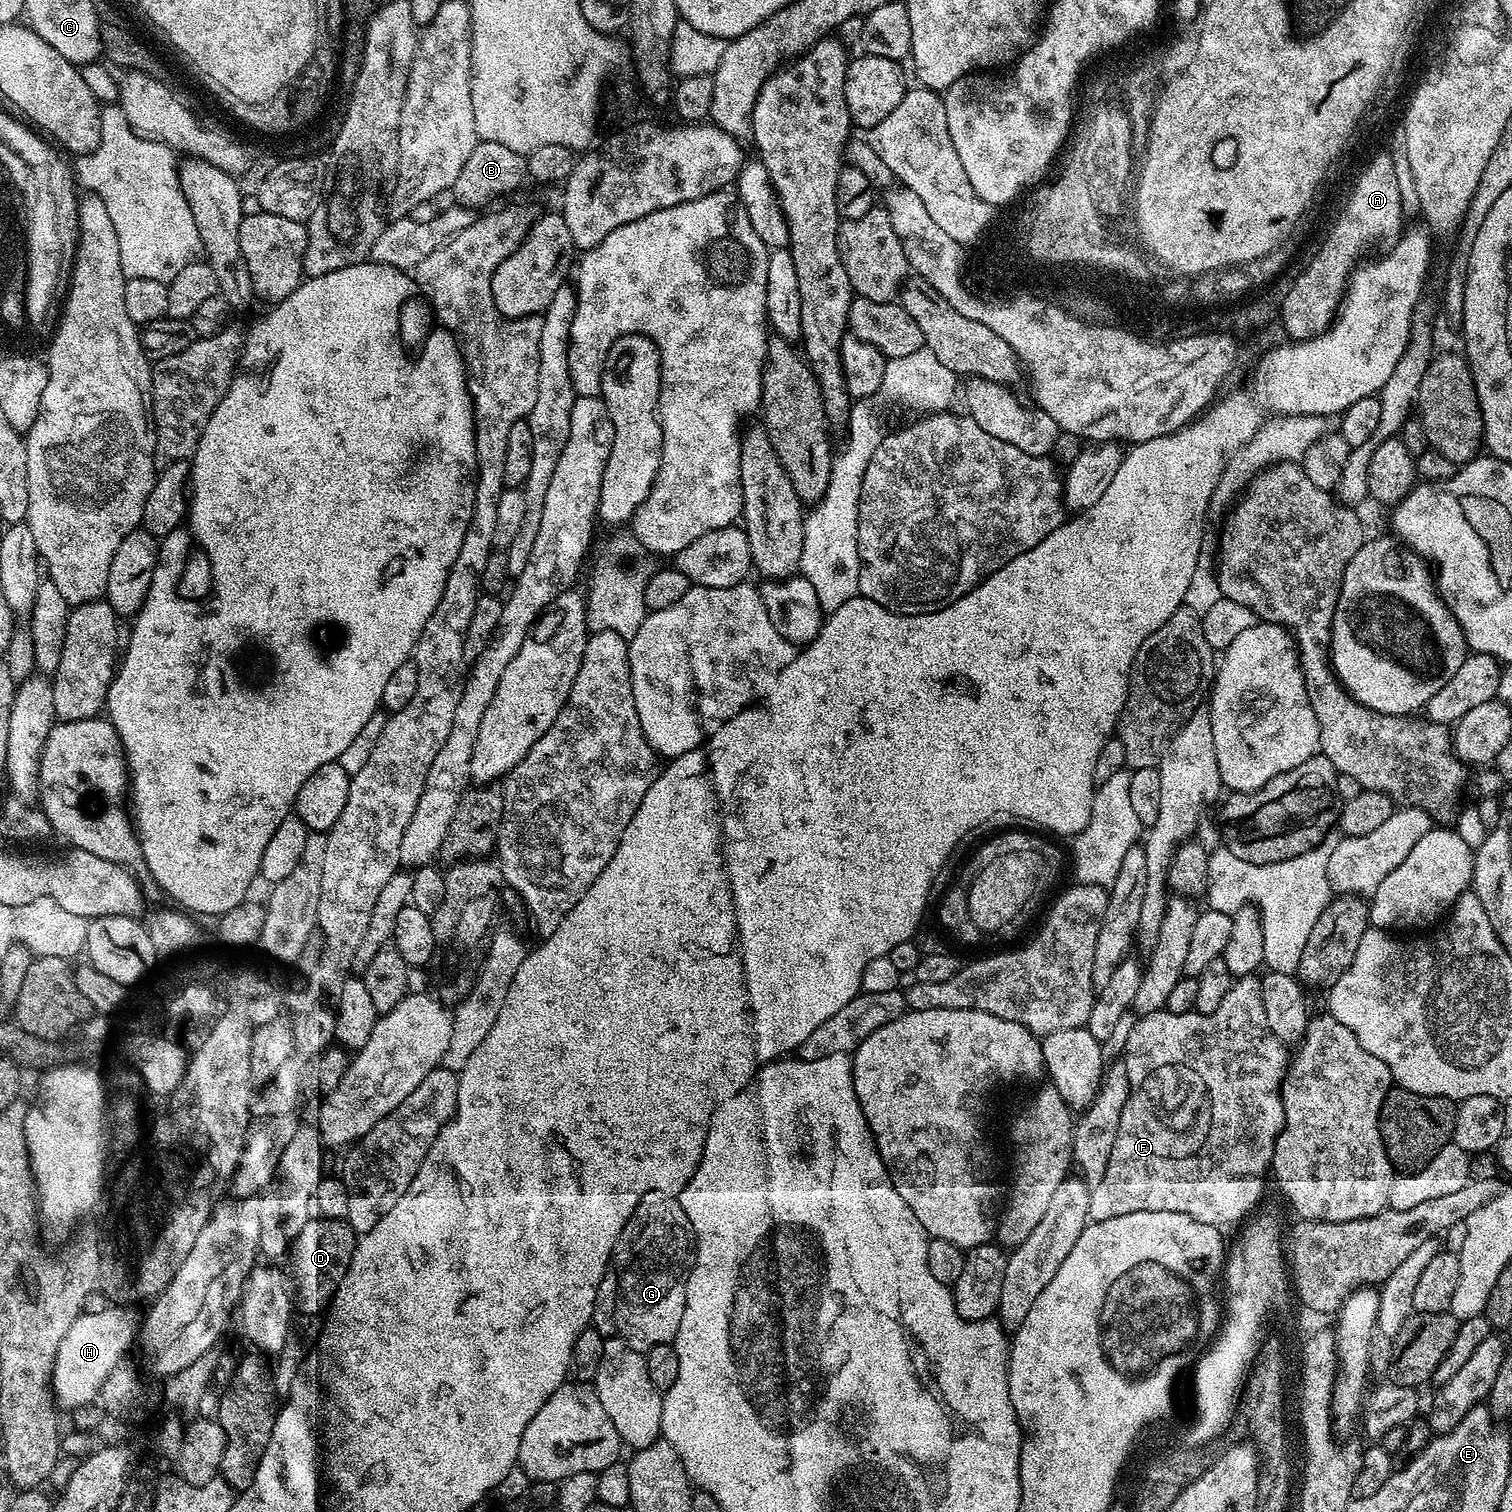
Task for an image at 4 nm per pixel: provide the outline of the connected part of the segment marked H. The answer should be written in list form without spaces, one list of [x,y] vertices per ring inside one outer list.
[[[125,1305],[106,1307],[76,1316],[58,1344],[50,1381],[52,1396],[58,1408],[60,1406],[71,1411],[87,1407],[99,1395],[99,1388],[105,1378],[121,1365],[120,1360],[131,1344],[133,1347],[137,1341],[142,1323],[139,1311]]]

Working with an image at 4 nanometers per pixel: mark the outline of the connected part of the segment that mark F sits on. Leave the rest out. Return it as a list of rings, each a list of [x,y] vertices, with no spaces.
[[[1255,975],[1241,976],[1233,983],[1230,991],[1226,994],[1226,998],[1222,998],[1222,1006],[1218,1006],[1218,1010],[1214,1010],[1209,1016],[1203,1016],[1195,1010],[1184,1014],[1174,1014],[1167,1010],[1152,1012],[1148,1016],[1140,1016],[1137,1024],[1133,1026],[1132,1033],[1128,1036],[1128,1041],[1124,1044],[1124,1053],[1122,1059],[1126,1066],[1126,1074],[1130,1074],[1130,1098],[1126,1098],[1126,1106],[1122,1106],[1122,1118],[1118,1122],[1118,1138],[1114,1138],[1114,1150],[1110,1150],[1110,1162],[1106,1162],[1106,1174],[1092,1188],[1092,1201],[1090,1202],[1089,1217],[1093,1221],[1105,1220],[1106,1218],[1122,1218],[1125,1212],[1133,1212],[1136,1209],[1141,1210],[1143,1214],[1155,1214],[1159,1208],[1176,1208],[1176,1216],[1190,1215],[1198,1222],[1206,1222],[1213,1224],[1215,1228],[1223,1229],[1224,1224],[1236,1224],[1247,1221],[1257,1210],[1256,1203],[1264,1196],[1264,1175],[1269,1175],[1272,1166],[1272,1155],[1276,1149],[1276,1139],[1280,1136],[1280,1131],[1284,1128],[1284,1097],[1282,1089],[1290,1063],[1290,1052],[1286,1045],[1275,1036],[1273,1030],[1270,1030],[1270,1024],[1266,1018],[1266,1007],[1263,1006],[1263,990],[1261,981]]]

